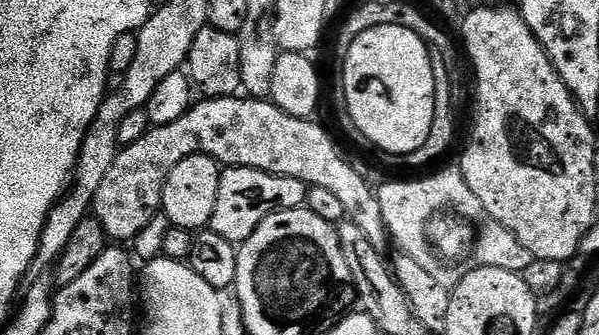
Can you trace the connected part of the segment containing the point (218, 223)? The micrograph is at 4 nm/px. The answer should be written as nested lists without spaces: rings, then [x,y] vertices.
[[[223,168],[220,191],[216,191],[216,211],[208,226],[209,232],[235,243],[247,241],[256,226],[268,215],[279,213],[282,209],[303,208],[307,188],[300,179],[265,173],[259,169]]]

